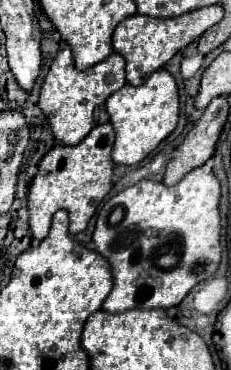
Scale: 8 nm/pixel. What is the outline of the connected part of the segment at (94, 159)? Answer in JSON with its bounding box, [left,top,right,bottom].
[28,124,114,240]

